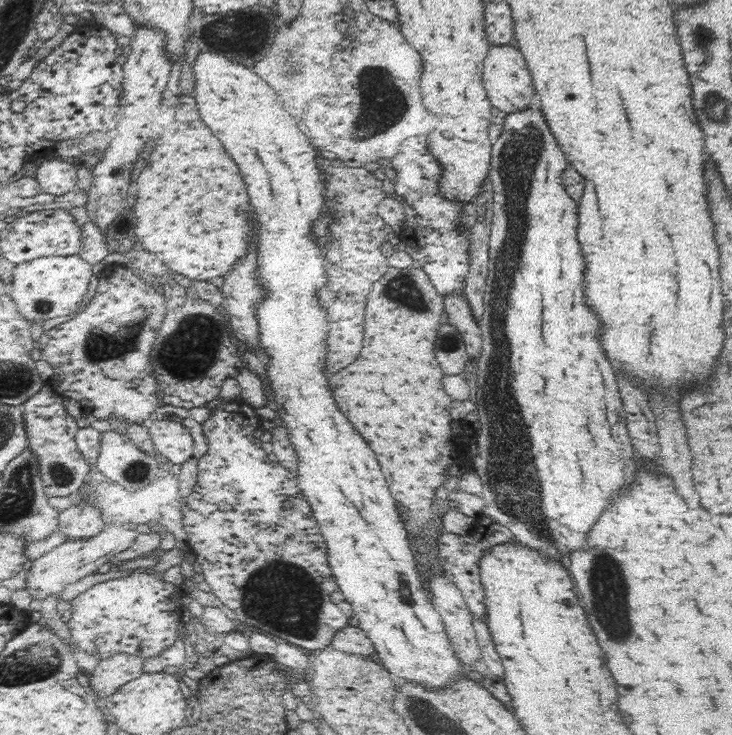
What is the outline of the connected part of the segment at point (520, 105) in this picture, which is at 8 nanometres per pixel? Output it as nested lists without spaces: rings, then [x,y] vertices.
[[[494,46],[488,51],[488,56],[483,62],[484,86],[488,90],[486,97],[492,102],[496,110],[500,110],[500,117],[524,110],[524,108],[533,108],[536,105],[536,96],[532,82],[530,82],[530,70],[524,64],[522,54],[512,48],[512,46]]]

